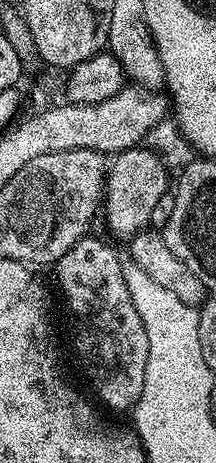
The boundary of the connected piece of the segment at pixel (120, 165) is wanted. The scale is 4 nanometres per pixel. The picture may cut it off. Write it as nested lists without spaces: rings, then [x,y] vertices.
[[[147,145],[131,147],[121,151],[111,160],[106,171],[106,186],[102,200],[102,219],[116,235],[131,237],[145,230],[152,222],[154,208],[164,195],[169,194],[168,174],[170,168],[164,162],[164,156]]]

